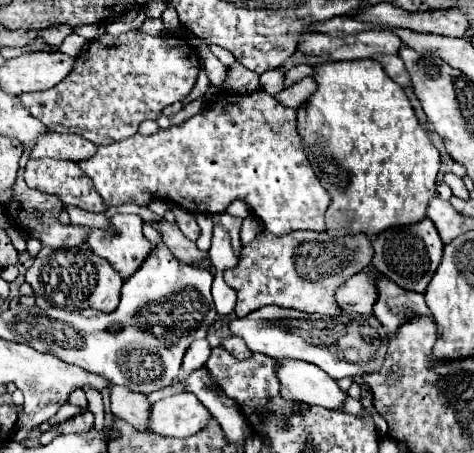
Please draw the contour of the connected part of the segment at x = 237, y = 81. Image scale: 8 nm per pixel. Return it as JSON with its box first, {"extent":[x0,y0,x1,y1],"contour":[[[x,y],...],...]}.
{"extent":[222,62,260,94],"contour":[[[234,62],[228,68],[228,76],[226,76],[224,84],[222,84],[222,90],[234,92],[234,94],[248,94],[248,92],[254,92],[258,88],[260,88],[258,74],[244,68],[240,62]]]}

